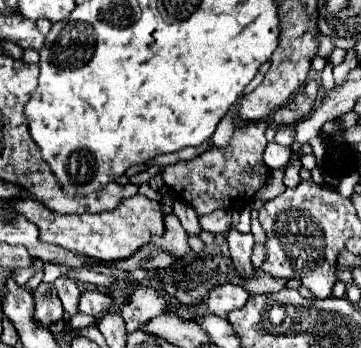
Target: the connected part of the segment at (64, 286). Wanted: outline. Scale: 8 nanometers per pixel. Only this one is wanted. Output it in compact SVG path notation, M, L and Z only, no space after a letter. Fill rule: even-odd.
M61 276L61 278L55 280L55 288L57 288L57 294L59 294L61 302L63 302L65 314L75 316L79 312L79 296L81 296L77 284L71 278Z

